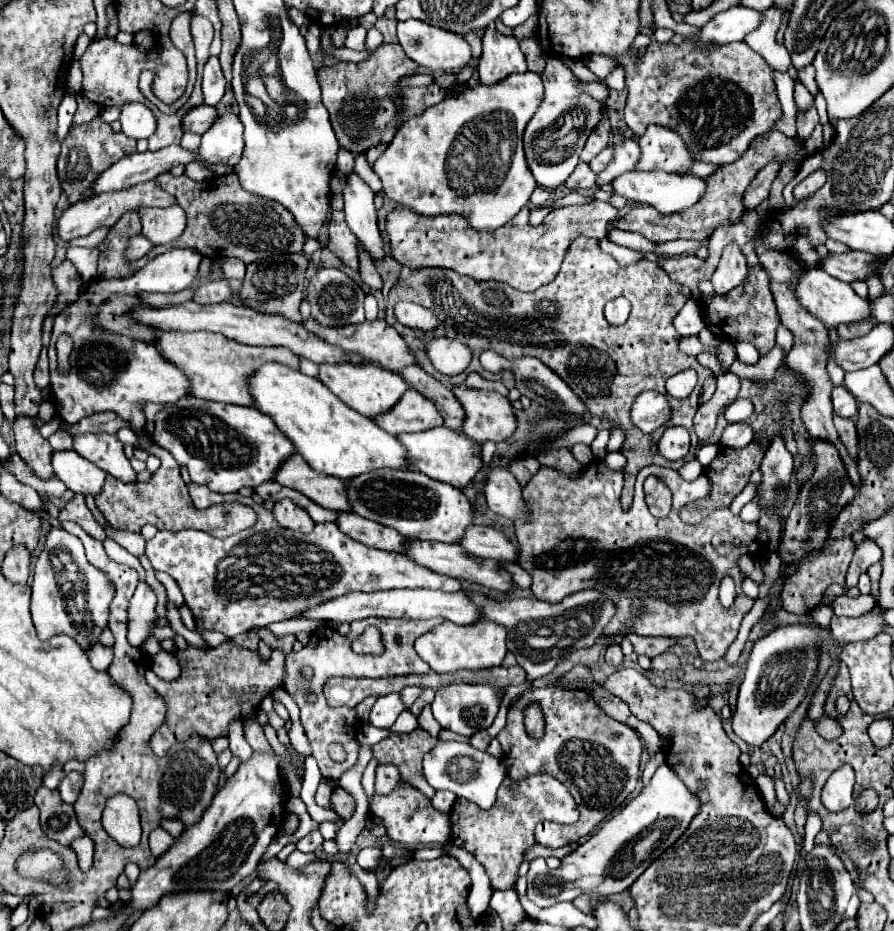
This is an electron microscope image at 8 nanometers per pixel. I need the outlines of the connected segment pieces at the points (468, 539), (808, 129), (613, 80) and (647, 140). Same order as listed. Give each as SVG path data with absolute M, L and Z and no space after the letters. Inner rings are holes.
M471 525L467 529L461 545L475 557L487 557L487 559L495 559L501 563L519 561L519 549L507 539L505 533L501 533L493 527Z
M811 107L805 113L799 113L797 115L797 135L799 135L799 139L801 141L809 139L809 135L813 133L813 129L815 129L817 123L819 123L819 115L817 115L815 107Z
M615 67L611 73L609 73L609 77L605 77L603 79L605 81L605 85L609 87L609 89L615 89L615 91L623 91L625 89L625 71L623 71L623 67Z
M649 125L639 139L641 157L635 171L665 171L665 173L687 173L695 163L691 151L679 139L673 129L661 125Z

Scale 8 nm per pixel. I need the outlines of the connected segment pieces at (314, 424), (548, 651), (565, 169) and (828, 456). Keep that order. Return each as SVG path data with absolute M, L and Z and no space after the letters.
M267 363L251 377L251 395L255 397L255 407L277 423L293 441L297 453L319 473L349 481L375 469L413 469L407 449L397 437L383 431L373 419L347 407L319 379L281 363Z
M579 591L563 599L561 603L545 603L539 599L507 599L495 601L485 597L483 593L467 593L485 613L487 619L503 625L507 629L507 651L511 651L517 663L525 669L527 679L539 679L559 661L569 657L575 649L591 647L597 637L603 635L603 627L611 621L615 613L615 605L611 601L603 601L599 591Z
M551 57L541 75L545 85L545 95L535 111L533 119L527 123L523 145L529 169L537 181L537 185L545 189L555 189L565 183L565 179L573 173L579 153L589 137L589 133L603 119L603 103L595 101L591 95L583 91L583 83L567 69L559 59Z
M813 439L811 447L813 447L813 453L817 455L815 473L803 485L795 507L791 509L789 517L785 519L785 529L781 533L779 547L777 547L777 555L785 563L799 561L807 553L813 553L815 549L823 549L823 541L827 541L827 529L831 529L831 521L835 521L835 517L839 515L839 509L847 507L857 493L851 487L851 481L847 477L841 457L837 455L837 449L831 443L821 441L821 439Z

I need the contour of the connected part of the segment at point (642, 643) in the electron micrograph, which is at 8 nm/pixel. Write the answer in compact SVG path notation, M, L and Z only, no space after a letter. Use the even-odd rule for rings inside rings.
M631 635L629 641L635 647L637 655L647 655L649 659L669 651L669 647L673 647L677 643L677 639L667 639L667 637L639 637L639 635Z

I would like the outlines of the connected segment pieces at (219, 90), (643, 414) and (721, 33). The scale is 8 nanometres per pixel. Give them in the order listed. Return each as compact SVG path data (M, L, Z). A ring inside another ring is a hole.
M211 56L207 65L205 65L205 75L203 75L203 95L205 103L209 105L217 105L225 93L225 77L221 73L221 67L219 67L219 58L217 56Z
M655 391L641 393L631 409L631 419L643 433L653 433L663 423L667 423L669 417L671 417L671 407L667 399Z
M743 5L733 7L715 15L699 33L699 39L709 43L717 41L719 45L727 45L733 41L743 41L747 33L755 31L761 25L763 17L755 9L747 9Z

